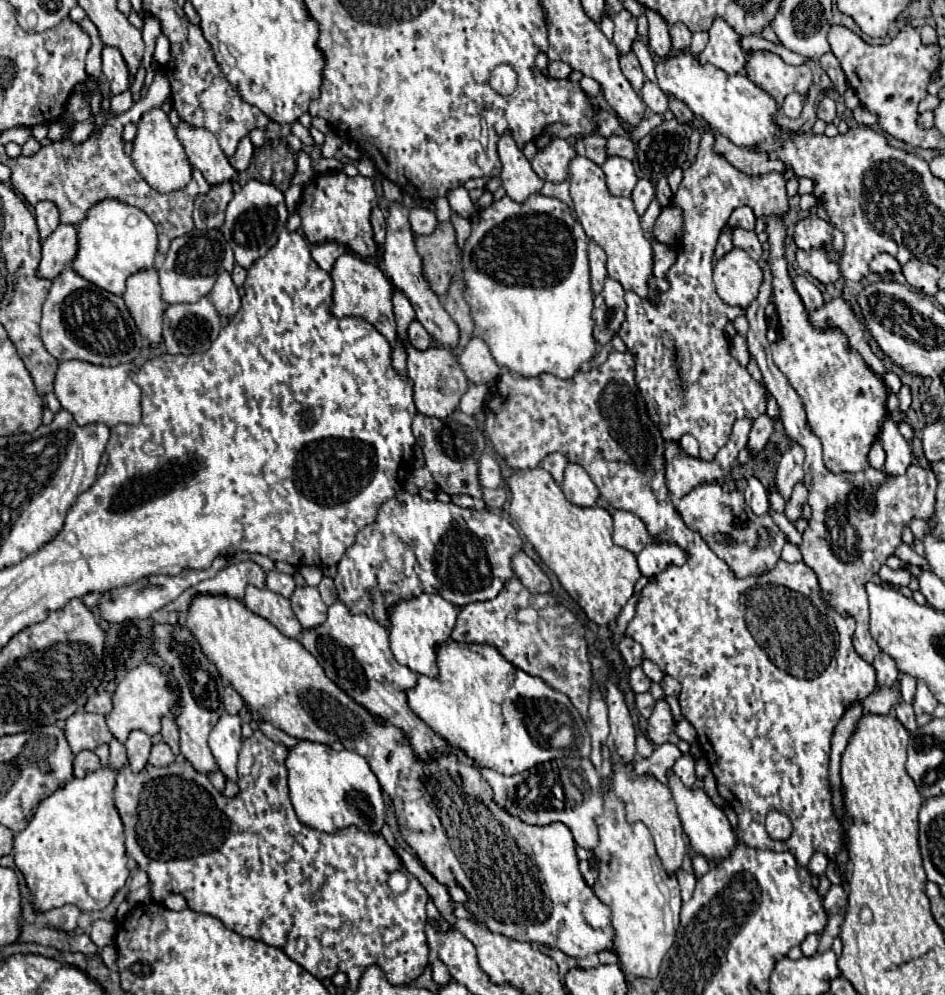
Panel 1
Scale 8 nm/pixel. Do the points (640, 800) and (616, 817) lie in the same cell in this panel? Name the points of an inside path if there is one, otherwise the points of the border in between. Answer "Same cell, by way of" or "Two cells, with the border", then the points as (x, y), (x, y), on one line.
Two cells, with the border (609, 786), (624, 802), (627, 820), (632, 823), (642, 821), (642, 823), (646, 824), (646, 827), (648, 827), (652, 834), (658, 855)

